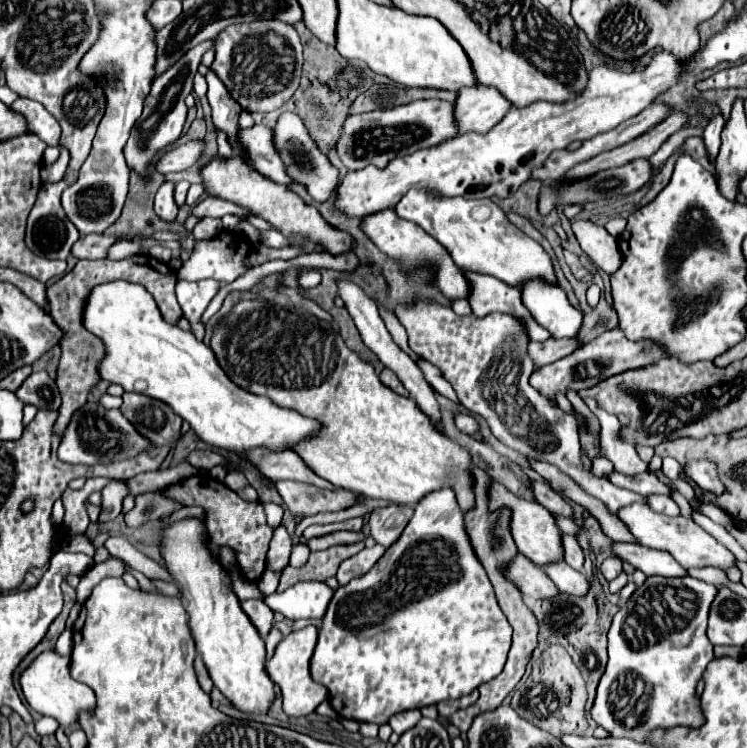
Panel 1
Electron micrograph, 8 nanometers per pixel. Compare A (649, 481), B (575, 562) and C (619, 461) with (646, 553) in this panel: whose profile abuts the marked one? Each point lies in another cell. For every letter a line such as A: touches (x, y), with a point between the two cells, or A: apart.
A: apart
B: apart
C: apart

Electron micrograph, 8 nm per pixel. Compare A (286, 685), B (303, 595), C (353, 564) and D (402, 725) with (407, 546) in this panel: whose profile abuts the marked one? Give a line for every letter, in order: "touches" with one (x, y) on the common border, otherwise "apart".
A: touches (310, 664)
B: touches (327, 605)
C: touches (367, 571)
D: touches (403, 710)

